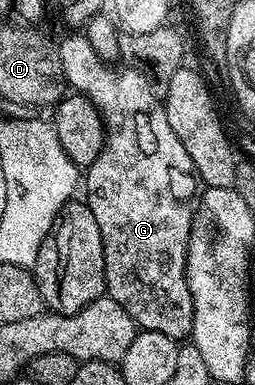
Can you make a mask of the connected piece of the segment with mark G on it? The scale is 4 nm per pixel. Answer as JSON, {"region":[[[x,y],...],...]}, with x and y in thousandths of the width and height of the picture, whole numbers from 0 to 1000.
{"region":[[[267,88],[251,106],[231,106],[227,132],[235,140],[235,169],[251,184],[251,203],[271,231],[341,249],[345,262],[392,288],[392,301],[408,312],[408,377],[400,400],[369,410],[369,421],[325,449],[322,499],[337,512],[337,525],[353,535],[353,556],[369,556],[369,577],[384,577],[384,597],[400,605],[400,639],[408,642],[408,743],[420,766],[439,771],[494,816],[533,839],[537,855],[569,862],[616,862],[651,868],[651,878],[706,888],[714,878],[749,875],[753,839],[761,836],[761,784],[745,774],[745,743],[729,722],[729,670],[737,668],[737,621],[753,595],[753,564],[761,558],[761,522],[776,509],[776,460],[745,421],[745,400],[729,400],[729,379],[698,369],[698,348],[682,348],[682,335],[667,327],[667,306],[651,306],[639,257],[604,231],[600,210],[557,195],[541,182],[498,171],[459,171],[451,164],[384,151],[384,130],[353,119],[353,109],[325,88]]]}

